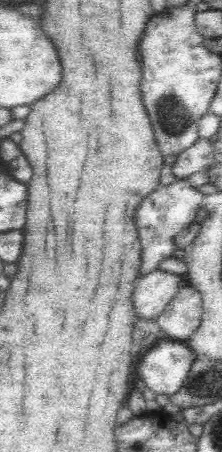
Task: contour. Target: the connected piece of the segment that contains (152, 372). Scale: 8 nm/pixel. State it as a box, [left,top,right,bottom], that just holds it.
[134,335,195,394]

